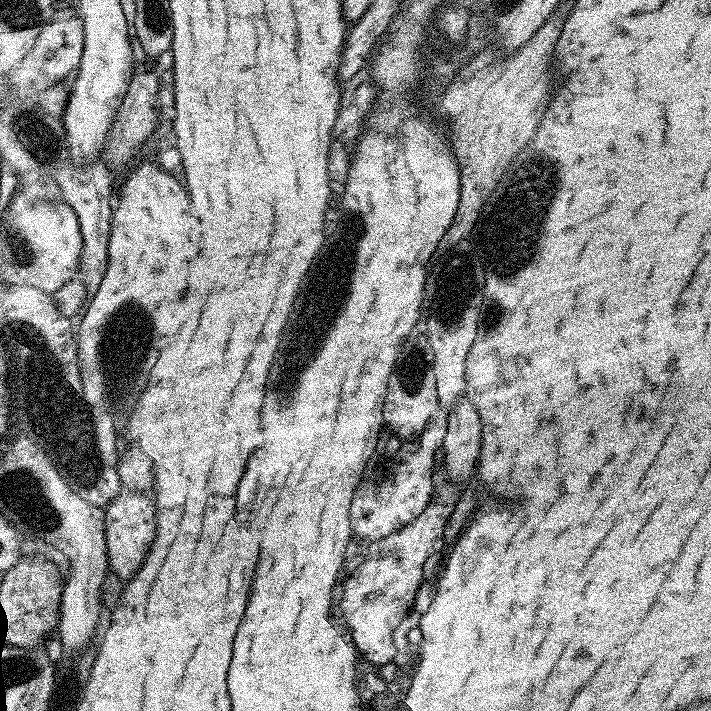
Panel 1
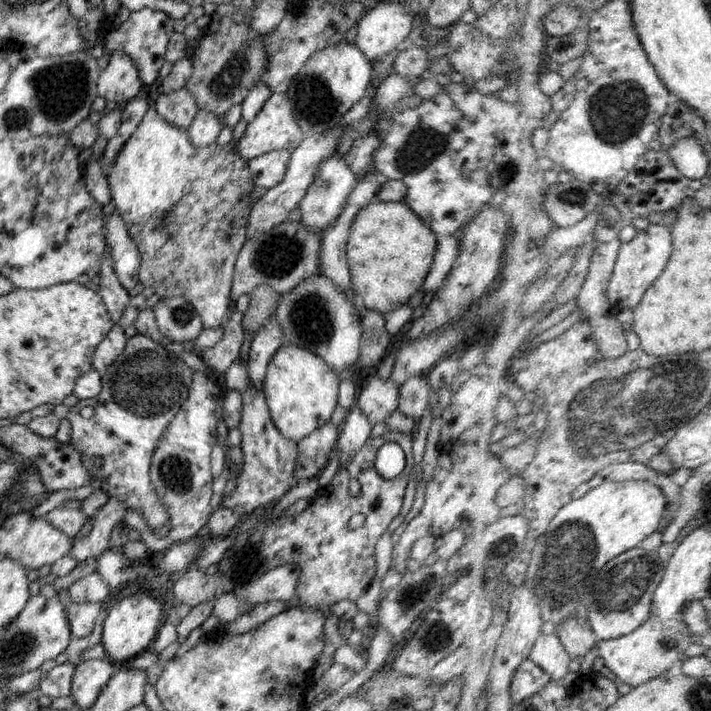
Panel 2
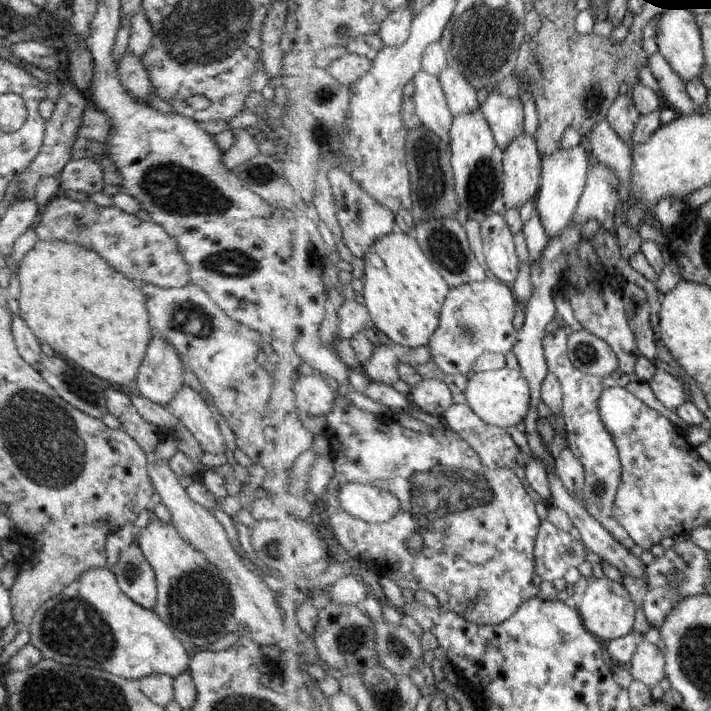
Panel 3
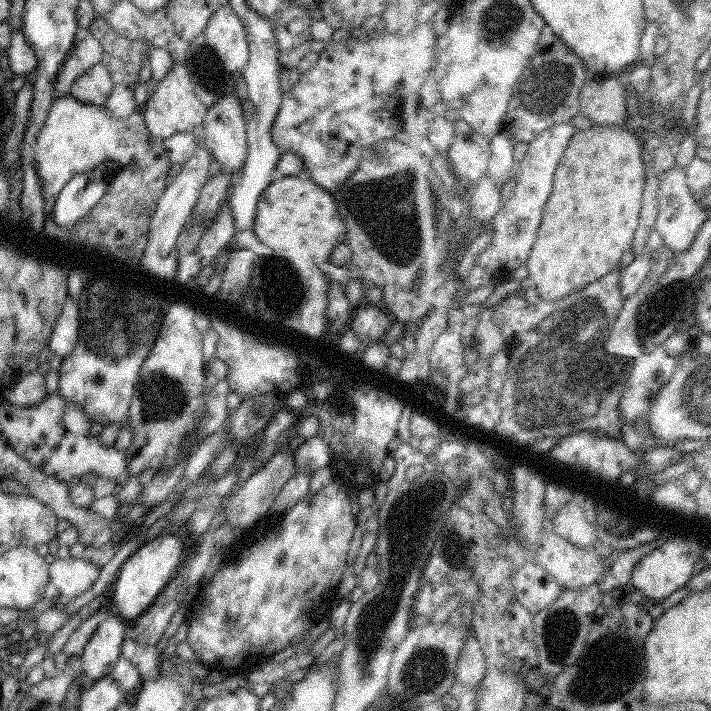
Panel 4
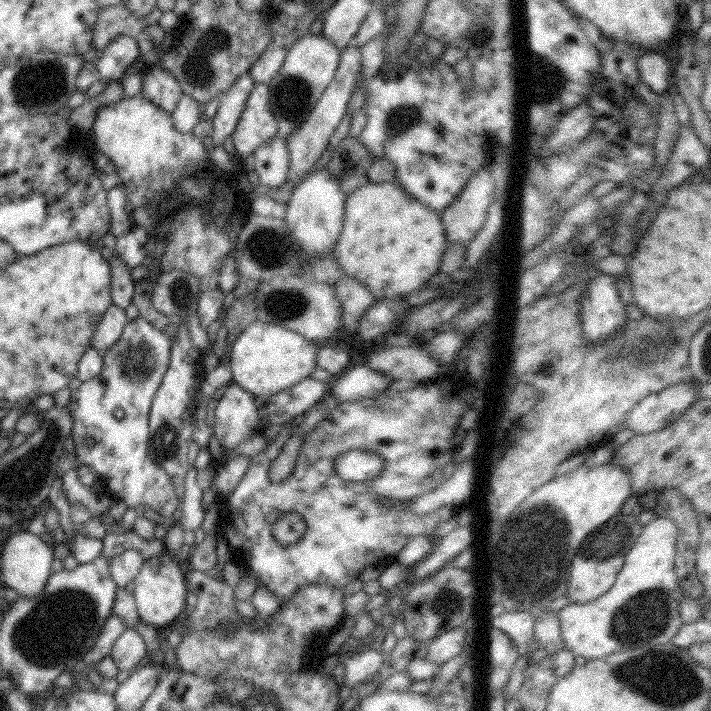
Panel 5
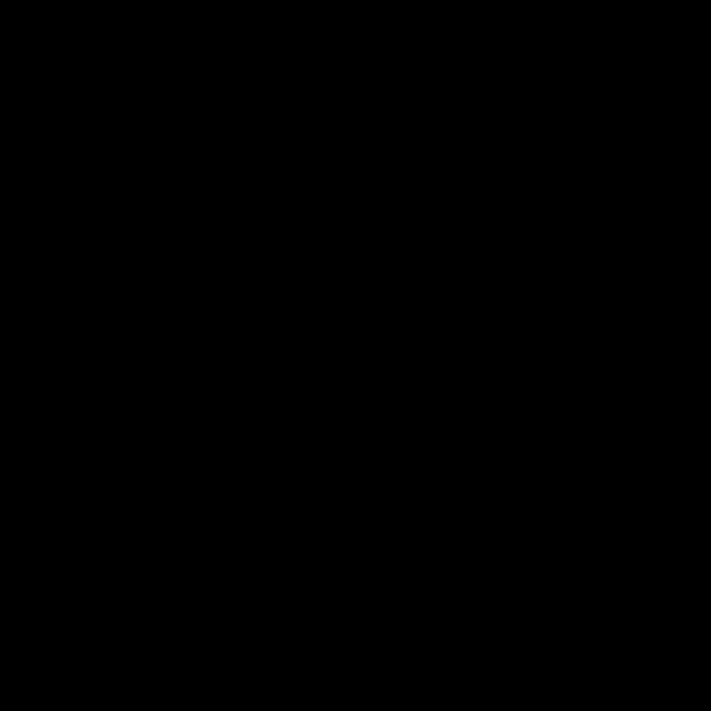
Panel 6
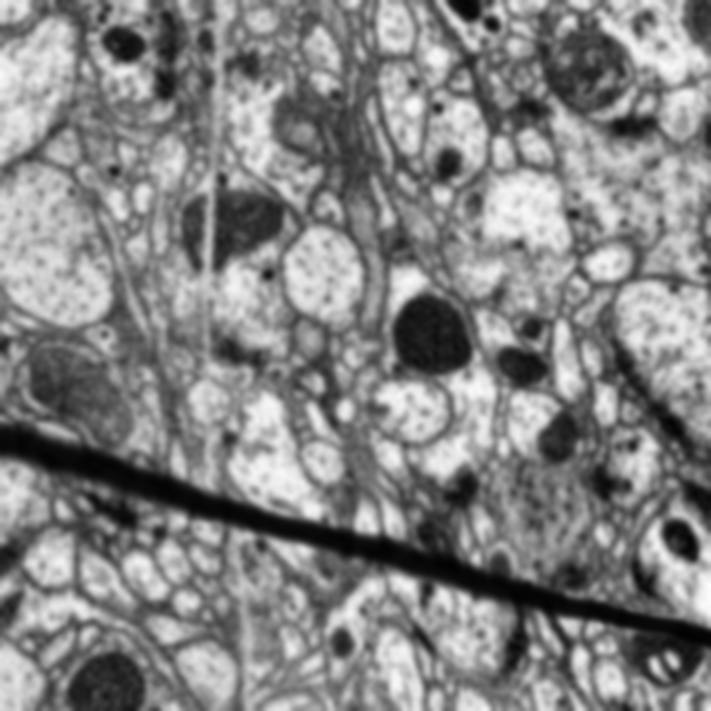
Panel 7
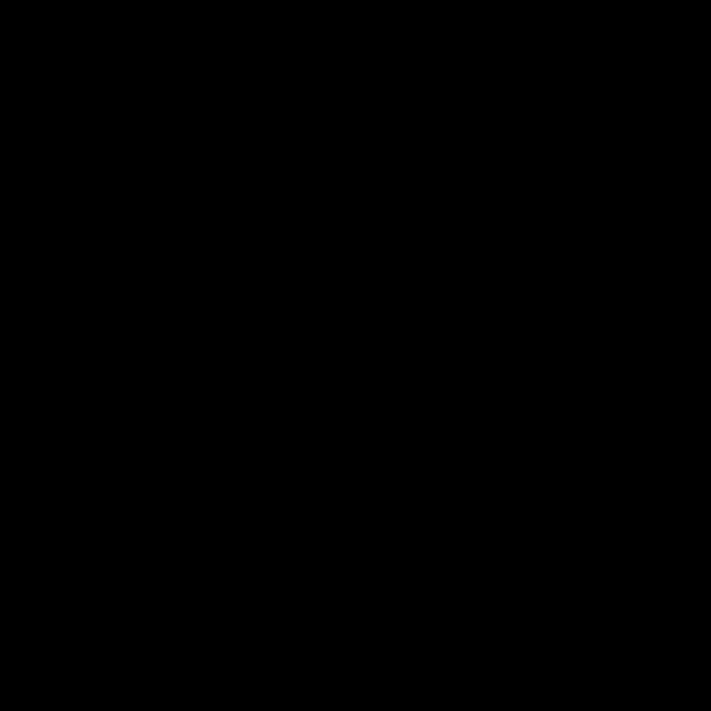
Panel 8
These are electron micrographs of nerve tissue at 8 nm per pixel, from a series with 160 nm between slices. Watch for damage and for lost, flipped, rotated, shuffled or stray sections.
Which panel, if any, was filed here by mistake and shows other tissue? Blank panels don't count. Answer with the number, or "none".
1

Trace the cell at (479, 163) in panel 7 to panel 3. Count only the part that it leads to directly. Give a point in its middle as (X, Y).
(522, 167)

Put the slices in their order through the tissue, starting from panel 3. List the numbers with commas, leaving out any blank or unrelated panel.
3, 5, 2, 4, 7

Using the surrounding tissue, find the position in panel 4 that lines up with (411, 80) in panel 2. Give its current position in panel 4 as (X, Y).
(292, 48)

